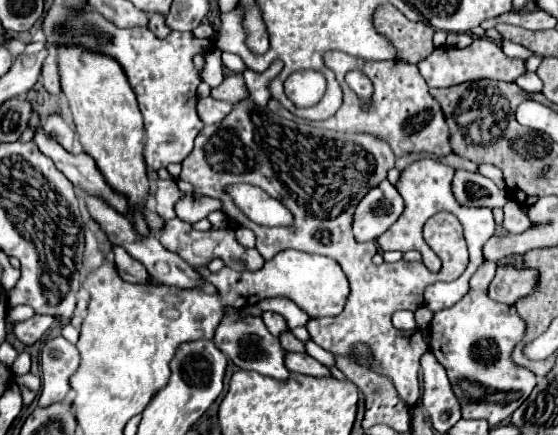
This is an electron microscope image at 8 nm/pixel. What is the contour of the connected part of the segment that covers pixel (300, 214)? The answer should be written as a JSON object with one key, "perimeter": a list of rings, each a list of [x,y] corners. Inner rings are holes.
{"perimeter":[[[274,67],[266,69],[264,73],[252,73],[252,71],[244,71],[244,81],[246,81],[246,89],[248,89],[248,99],[238,101],[232,111],[216,125],[208,125],[204,127],[194,143],[194,151],[190,153],[190,157],[182,163],[182,173],[180,173],[180,181],[178,187],[186,193],[186,191],[198,191],[210,197],[216,197],[222,201],[222,211],[226,215],[228,221],[232,221],[236,227],[246,227],[252,229],[256,235],[256,249],[260,251],[260,255],[264,259],[272,259],[276,253],[284,251],[284,249],[298,249],[298,251],[306,251],[306,253],[318,253],[318,255],[328,255],[332,257],[342,271],[348,277],[350,283],[350,295],[348,301],[344,305],[344,311],[336,317],[326,317],[326,319],[308,319],[306,329],[310,333],[310,339],[320,345],[322,349],[334,353],[334,355],[346,355],[352,345],[356,343],[366,343],[370,345],[372,353],[374,353],[374,365],[380,373],[388,375],[394,381],[394,387],[400,395],[400,399],[414,407],[418,397],[420,397],[420,381],[418,381],[418,371],[420,371],[420,357],[428,351],[422,333],[419,330],[407,333],[398,330],[392,325],[392,313],[398,309],[418,309],[424,303],[424,289],[436,281],[454,281],[458,279],[464,272],[469,262],[469,253],[462,233],[462,225],[458,223],[458,219],[450,213],[436,213],[434,217],[430,217],[423,227],[423,237],[428,243],[431,242],[431,248],[438,253],[438,257],[442,259],[442,269],[432,273],[424,263],[416,261],[398,261],[398,263],[390,263],[390,265],[374,265],[372,257],[374,257],[374,245],[376,243],[366,243],[360,245],[354,241],[352,235],[352,215],[354,215],[354,207],[358,205],[358,201],[362,199],[362,195],[366,195],[366,191],[374,185],[378,185],[386,173],[394,167],[394,151],[390,149],[390,145],[370,133],[356,133],[356,135],[348,135],[348,133],[338,133],[338,131],[328,131],[328,129],[318,129],[318,127],[310,127],[310,125],[300,125],[300,123],[286,123],[282,119],[282,127],[286,127],[286,131],[282,131],[282,135],[286,135],[286,139],[282,139],[282,143],[278,143],[278,147],[274,147],[274,151],[270,151],[270,155],[266,155],[266,151],[262,151],[262,147],[258,147],[258,139],[254,139],[254,135],[274,135],[274,131],[278,131],[278,115],[272,115],[266,107],[268,107],[268,99],[270,93],[266,91],[266,83],[270,79],[274,79],[278,75],[278,71]],[[228,183],[252,183],[262,187],[266,193],[270,193],[272,197],[276,197],[278,201],[282,201],[294,215],[294,223],[290,227],[262,227],[256,225],[250,219],[246,219],[246,215],[242,215],[242,211],[238,211],[230,199],[226,199],[222,187],[226,187]]]}

